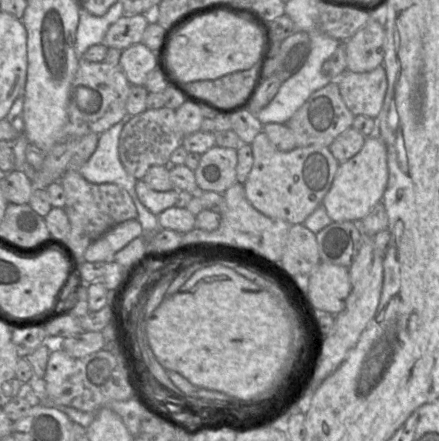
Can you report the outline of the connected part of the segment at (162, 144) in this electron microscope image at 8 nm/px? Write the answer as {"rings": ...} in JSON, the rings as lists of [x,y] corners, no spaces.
{"rings":[[[159,108],[145,110],[133,116],[123,127],[118,143],[119,159],[128,174],[141,179],[152,166],[170,165],[170,156],[181,146],[184,134],[177,122],[175,110]]]}

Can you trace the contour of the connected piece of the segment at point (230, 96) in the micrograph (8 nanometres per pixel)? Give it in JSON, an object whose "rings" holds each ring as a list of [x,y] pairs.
{"rings":[[[256,63],[249,70],[234,72],[214,80],[184,83],[182,92],[206,103],[211,108],[226,108],[238,104],[247,96],[258,68]]]}

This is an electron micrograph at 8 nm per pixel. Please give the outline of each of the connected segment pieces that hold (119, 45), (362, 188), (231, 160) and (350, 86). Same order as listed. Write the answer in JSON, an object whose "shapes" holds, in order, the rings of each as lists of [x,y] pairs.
{"shapes":[[[[146,14],[121,16],[108,28],[102,44],[107,48],[124,50],[133,44],[141,43],[148,23]]],[[[365,136],[361,150],[339,165],[331,188],[322,200],[322,206],[332,222],[360,222],[382,201],[388,183],[387,149],[377,136]]],[[[213,146],[201,155],[194,171],[199,190],[224,193],[237,183],[236,166],[236,149]]],[[[383,65],[365,73],[346,70],[331,82],[336,82],[345,105],[354,116],[374,119],[378,116],[388,85]]]]}

